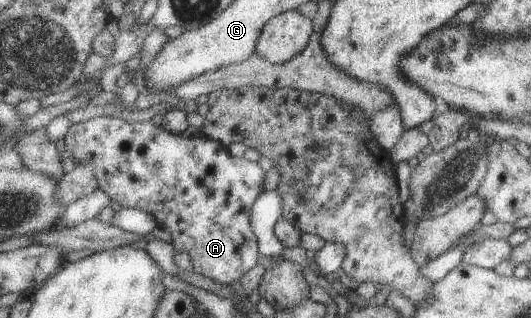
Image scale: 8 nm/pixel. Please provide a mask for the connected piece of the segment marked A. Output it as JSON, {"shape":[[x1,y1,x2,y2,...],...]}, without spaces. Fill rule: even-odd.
{"shape":[[97,116,88,118,85,122,73,124,71,130,64,138,66,149,71,151,72,157,77,164,92,164,95,167,95,174,99,181,99,187,102,188,114,201,122,205,123,208,138,208,154,215,160,226,165,227,172,235,172,245,178,252,189,253,193,257,195,263,195,273,202,274,214,281,232,284,242,277,248,269,252,269,256,263,260,263,260,244,259,238,253,232,251,224,252,206,263,192,262,185,264,185,264,177,266,173,262,171,262,167,257,162,251,162,244,156,234,157,230,155,230,151,226,146,222,146,216,140,205,138,201,133,193,137,184,137,181,134,175,134,168,131,166,128,152,125,150,121,146,122,129,122,117,116]]}

